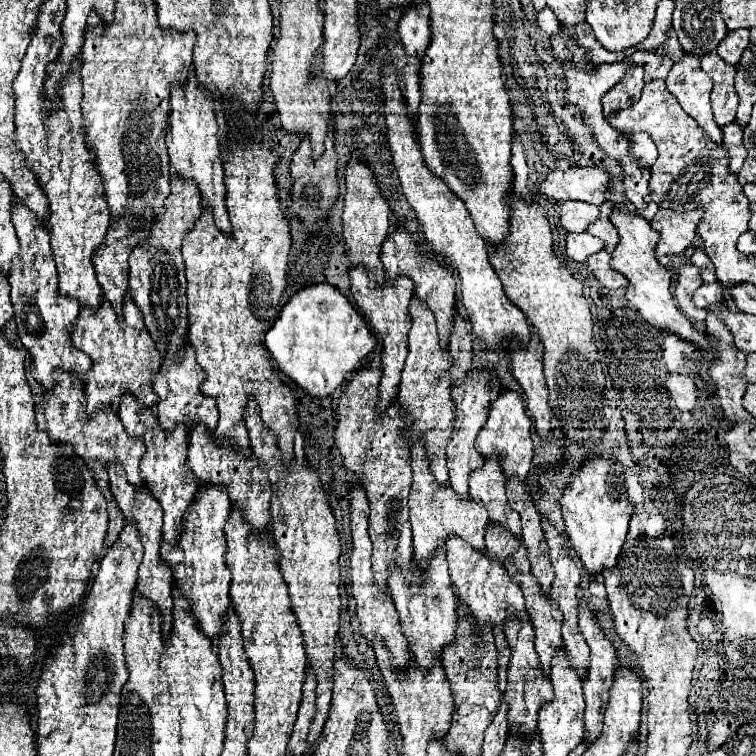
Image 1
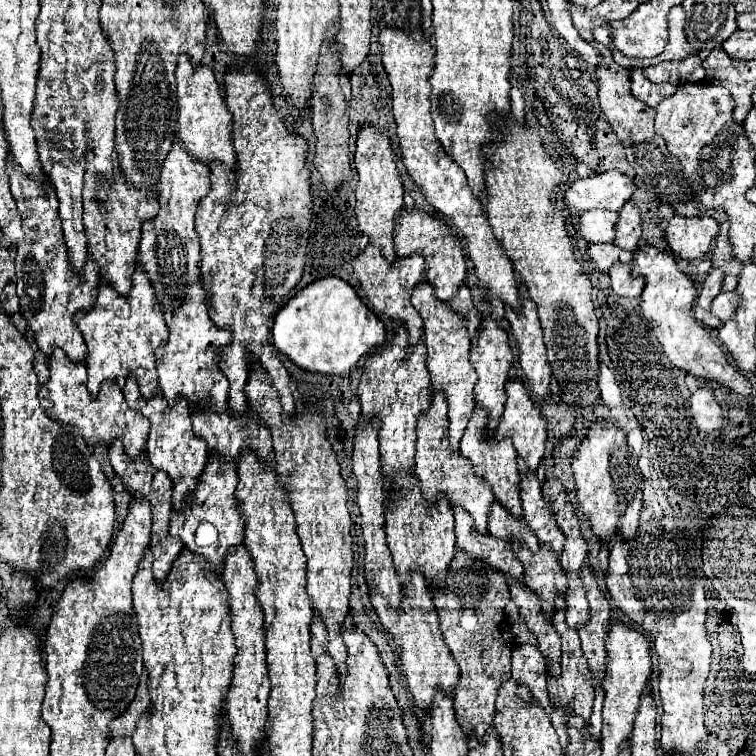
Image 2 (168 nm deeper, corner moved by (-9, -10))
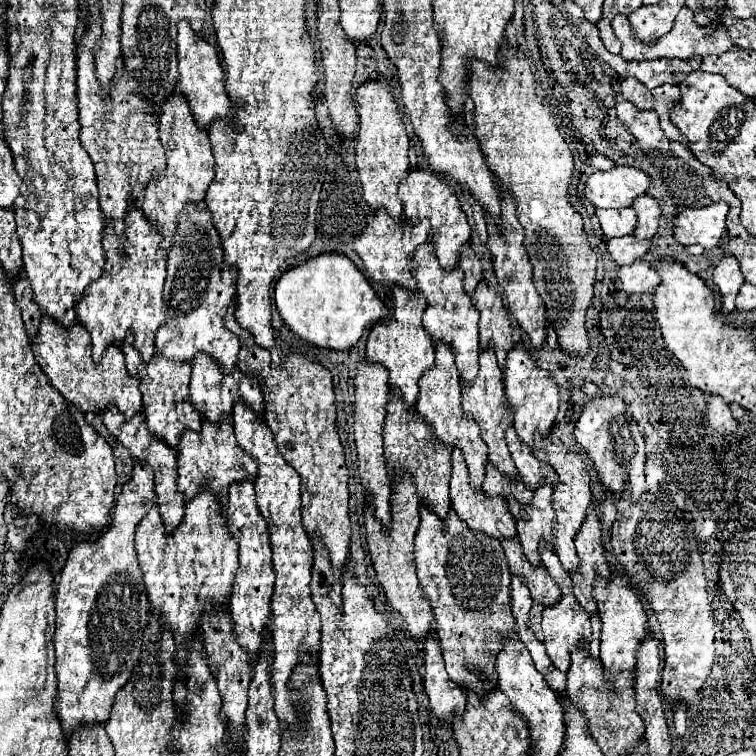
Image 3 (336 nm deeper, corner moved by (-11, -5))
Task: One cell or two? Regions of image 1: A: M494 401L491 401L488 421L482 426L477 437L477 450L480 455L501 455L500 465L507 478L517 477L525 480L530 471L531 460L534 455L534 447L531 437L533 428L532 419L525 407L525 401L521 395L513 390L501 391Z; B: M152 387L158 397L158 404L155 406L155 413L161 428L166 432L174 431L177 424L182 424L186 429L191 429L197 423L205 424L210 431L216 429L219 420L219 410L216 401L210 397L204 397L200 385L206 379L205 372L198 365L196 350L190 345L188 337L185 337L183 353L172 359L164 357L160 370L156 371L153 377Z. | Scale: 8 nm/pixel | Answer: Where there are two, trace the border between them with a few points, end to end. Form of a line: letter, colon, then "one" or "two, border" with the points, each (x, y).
A: one
B: one

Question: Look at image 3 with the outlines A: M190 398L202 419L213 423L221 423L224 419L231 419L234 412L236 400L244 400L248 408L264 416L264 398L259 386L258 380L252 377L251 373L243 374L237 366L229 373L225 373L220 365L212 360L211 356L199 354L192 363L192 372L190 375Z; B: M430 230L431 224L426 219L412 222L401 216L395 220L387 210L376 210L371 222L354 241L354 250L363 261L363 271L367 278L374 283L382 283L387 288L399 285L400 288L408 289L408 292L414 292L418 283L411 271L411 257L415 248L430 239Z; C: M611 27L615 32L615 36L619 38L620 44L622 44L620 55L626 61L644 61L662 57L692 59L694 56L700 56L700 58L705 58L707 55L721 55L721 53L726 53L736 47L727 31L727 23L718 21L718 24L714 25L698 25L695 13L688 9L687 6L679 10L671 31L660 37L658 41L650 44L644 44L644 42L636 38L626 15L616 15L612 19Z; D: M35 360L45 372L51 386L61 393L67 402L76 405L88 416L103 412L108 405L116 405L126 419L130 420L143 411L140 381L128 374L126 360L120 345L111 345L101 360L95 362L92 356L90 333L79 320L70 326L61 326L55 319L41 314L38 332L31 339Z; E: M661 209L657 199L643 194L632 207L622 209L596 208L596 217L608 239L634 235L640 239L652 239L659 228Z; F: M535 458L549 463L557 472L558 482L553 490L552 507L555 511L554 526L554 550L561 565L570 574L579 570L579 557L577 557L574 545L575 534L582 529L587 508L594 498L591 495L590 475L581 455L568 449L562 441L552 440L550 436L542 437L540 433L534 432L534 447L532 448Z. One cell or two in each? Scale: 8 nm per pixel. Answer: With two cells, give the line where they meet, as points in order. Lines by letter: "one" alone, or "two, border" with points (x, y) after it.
A: one
B: one
C: one
D: one
E: two, border (631, 208), (635, 211), (636, 218), (633, 233)
F: one

